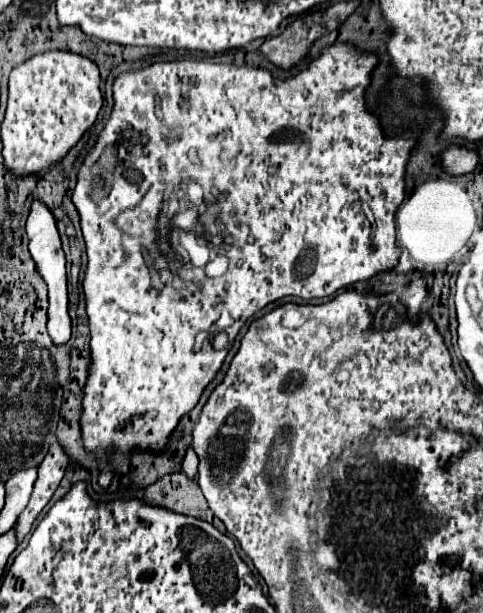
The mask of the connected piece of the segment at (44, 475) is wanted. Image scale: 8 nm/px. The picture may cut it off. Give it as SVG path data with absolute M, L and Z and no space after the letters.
M54 443L50 447L50 451L46 453L42 465L38 467L38 479L34 483L32 497L30 497L26 509L18 515L18 521L16 521L16 541L18 543L22 543L22 539L32 529L34 519L40 515L40 511L52 499L56 487L60 485L60 481L62 481L62 477L66 473L66 465L68 465L66 453L62 451L62 447L58 443Z

